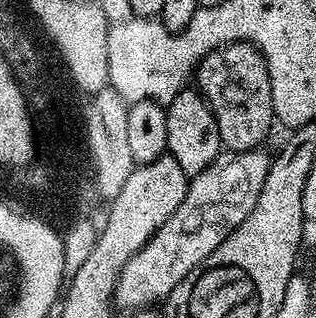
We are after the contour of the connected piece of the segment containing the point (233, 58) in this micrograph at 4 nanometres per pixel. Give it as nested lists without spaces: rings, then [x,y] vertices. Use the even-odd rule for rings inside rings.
[[[227,43],[224,47],[214,48],[197,66],[194,83],[199,93],[210,105],[214,121],[218,121],[221,144],[230,151],[254,151],[265,146],[264,138],[272,131],[274,118],[271,103],[270,73],[264,55],[250,43]]]

